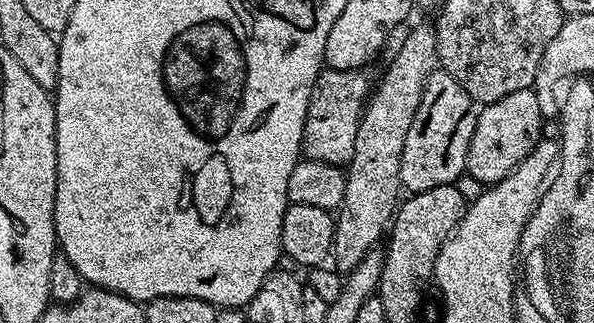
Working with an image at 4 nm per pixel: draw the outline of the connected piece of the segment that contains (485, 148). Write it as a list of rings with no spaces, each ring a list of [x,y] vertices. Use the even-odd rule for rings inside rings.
[[[535,88],[522,91],[510,91],[506,99],[498,99],[494,103],[483,106],[477,112],[474,135],[470,139],[470,151],[466,155],[467,176],[478,179],[485,187],[497,185],[530,151],[542,140],[538,95]]]

